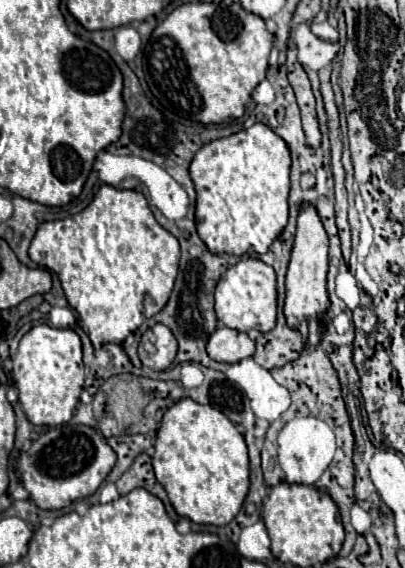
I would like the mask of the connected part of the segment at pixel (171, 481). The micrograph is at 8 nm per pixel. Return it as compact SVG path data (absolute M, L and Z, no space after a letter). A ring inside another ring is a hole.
M181 398L165 412L155 438L153 468L175 512L195 524L229 524L249 491L250 465L243 436L223 412L191 398Z

